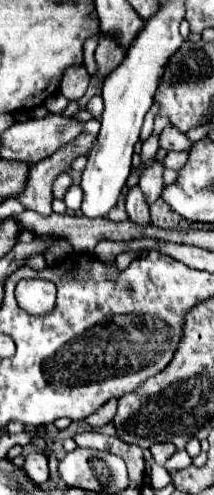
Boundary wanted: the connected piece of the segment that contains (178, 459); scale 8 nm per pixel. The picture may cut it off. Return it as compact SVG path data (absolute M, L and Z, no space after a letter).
M177 451L167 463L165 463L165 469L185 469L191 465L191 457L187 451Z

